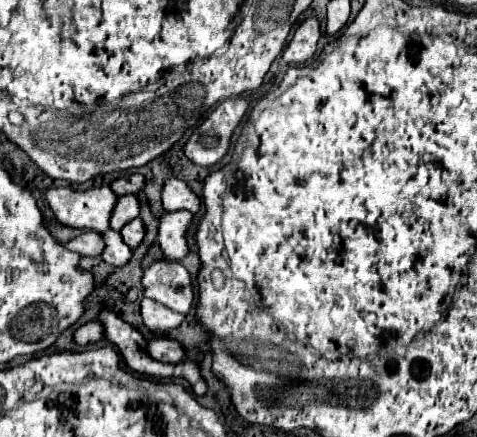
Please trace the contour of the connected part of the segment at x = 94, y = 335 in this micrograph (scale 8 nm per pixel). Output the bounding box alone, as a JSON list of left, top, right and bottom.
[74,321,104,345]

